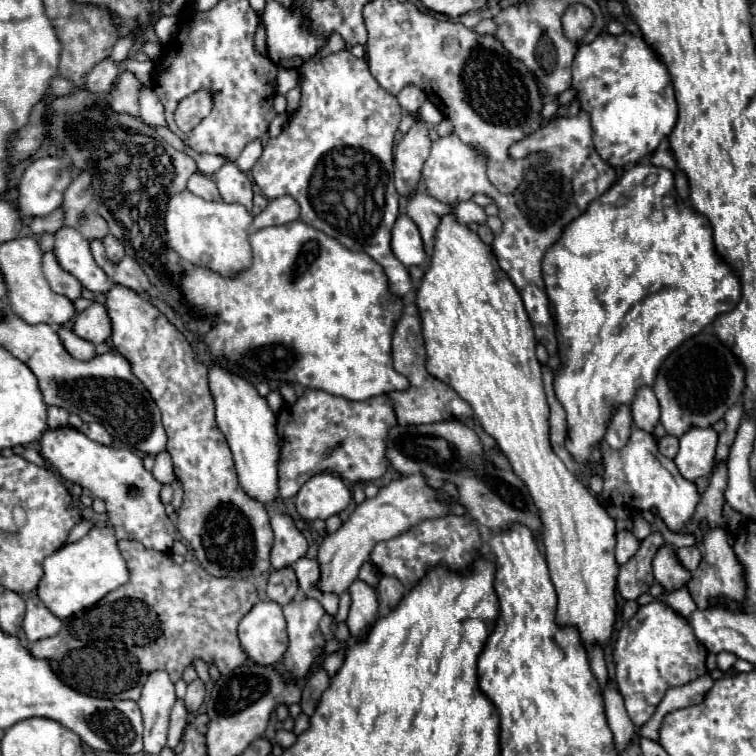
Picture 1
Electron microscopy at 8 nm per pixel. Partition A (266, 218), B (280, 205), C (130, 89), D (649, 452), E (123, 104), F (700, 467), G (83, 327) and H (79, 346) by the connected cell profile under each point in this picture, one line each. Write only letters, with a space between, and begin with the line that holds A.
A B
C E
D
F
G
H

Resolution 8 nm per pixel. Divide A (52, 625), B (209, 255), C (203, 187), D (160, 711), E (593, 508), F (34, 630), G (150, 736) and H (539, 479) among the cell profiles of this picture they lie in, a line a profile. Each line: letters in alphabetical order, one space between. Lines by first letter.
A F
B
C
D G
E H

